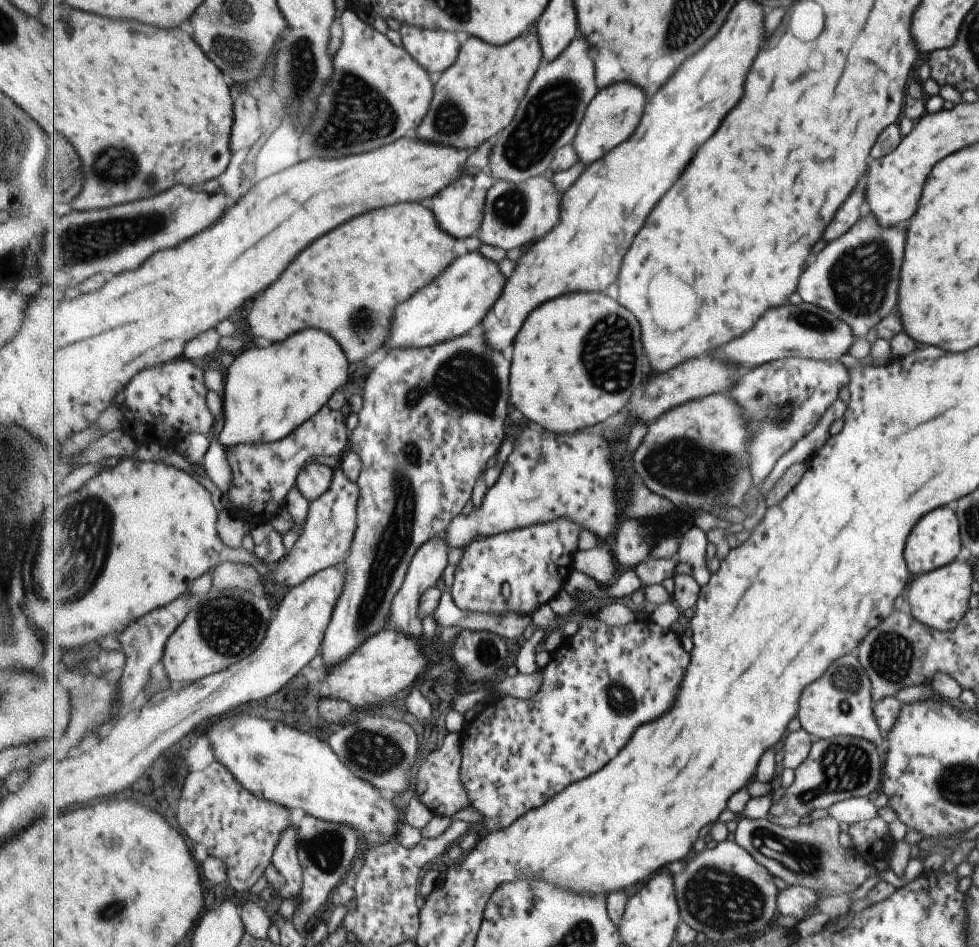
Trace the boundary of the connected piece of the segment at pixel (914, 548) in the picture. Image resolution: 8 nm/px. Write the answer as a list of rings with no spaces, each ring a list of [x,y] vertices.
[[[943,506],[943,508],[935,508],[931,512],[927,512],[911,528],[911,532],[907,536],[907,542],[905,542],[903,558],[905,558],[909,574],[913,574],[912,577],[918,577],[931,570],[941,568],[941,566],[951,564],[959,554],[961,547],[957,518],[947,506]]]

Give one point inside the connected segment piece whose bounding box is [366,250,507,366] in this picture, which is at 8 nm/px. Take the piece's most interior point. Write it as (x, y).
(460, 299)

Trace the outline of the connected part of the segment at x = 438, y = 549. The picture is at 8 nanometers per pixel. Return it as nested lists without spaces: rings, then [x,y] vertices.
[[[443,536],[433,538],[415,554],[402,590],[399,590],[399,593],[395,596],[388,627],[397,630],[397,632],[403,632],[403,634],[407,634],[411,638],[423,636],[423,618],[419,618],[419,602],[421,602],[421,598],[423,598],[427,590],[437,586],[437,582],[441,580],[441,576],[443,576],[443,572],[445,572],[445,568],[449,564],[447,560],[449,560],[449,544],[445,542]]]

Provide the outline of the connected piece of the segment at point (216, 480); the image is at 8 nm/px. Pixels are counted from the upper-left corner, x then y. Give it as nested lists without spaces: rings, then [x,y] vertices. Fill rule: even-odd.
[[[211,438],[211,450],[205,456],[203,467],[205,474],[220,489],[222,495],[229,492],[229,486],[233,482],[233,470],[229,464],[228,450],[216,438]]]

